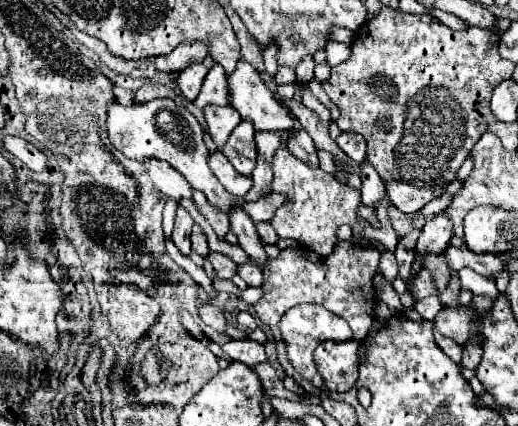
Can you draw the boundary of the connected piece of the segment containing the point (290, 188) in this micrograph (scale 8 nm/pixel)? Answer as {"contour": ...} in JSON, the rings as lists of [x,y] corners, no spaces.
{"contour":[[[280,146],[274,152],[272,158],[272,170],[274,170],[274,182],[272,182],[272,192],[278,194],[288,194],[292,200],[278,208],[272,226],[278,232],[280,238],[292,238],[300,242],[304,248],[320,254],[320,256],[330,256],[338,244],[336,230],[342,224],[356,224],[360,218],[356,218],[356,208],[360,204],[360,192],[338,182],[332,174],[326,174],[324,170],[314,170],[308,168],[304,162],[296,160],[288,148]]]}

